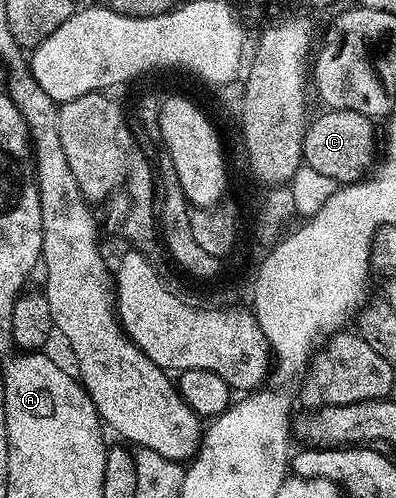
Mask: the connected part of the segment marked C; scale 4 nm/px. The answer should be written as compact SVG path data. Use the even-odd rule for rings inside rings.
M323 110L315 121L312 119L306 125L303 142L305 164L337 180L340 185L362 181L372 171L371 163L375 160L375 124L376 121L365 114Z

